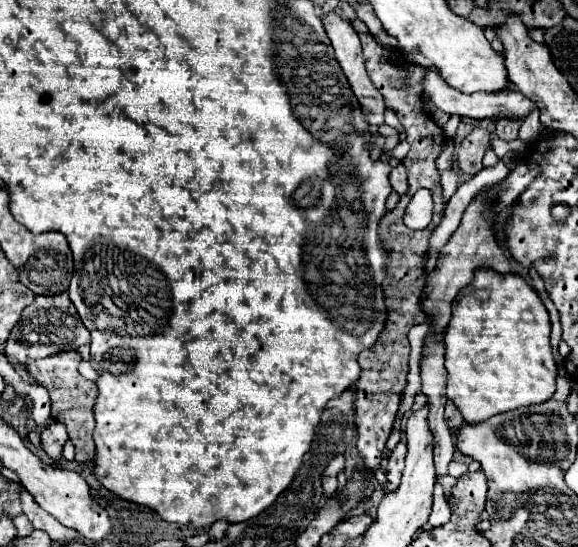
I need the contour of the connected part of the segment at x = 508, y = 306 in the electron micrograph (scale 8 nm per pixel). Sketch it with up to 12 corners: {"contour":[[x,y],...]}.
{"contour":[[475,272],[445,334],[447,398],[481,422],[553,396],[549,312]]}

